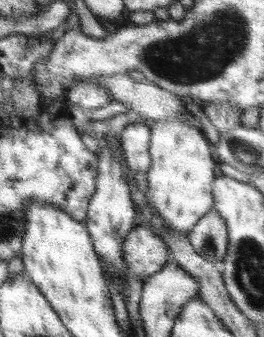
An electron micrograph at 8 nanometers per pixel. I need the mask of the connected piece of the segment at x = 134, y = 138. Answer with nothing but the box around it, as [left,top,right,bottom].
[120,120,153,173]

